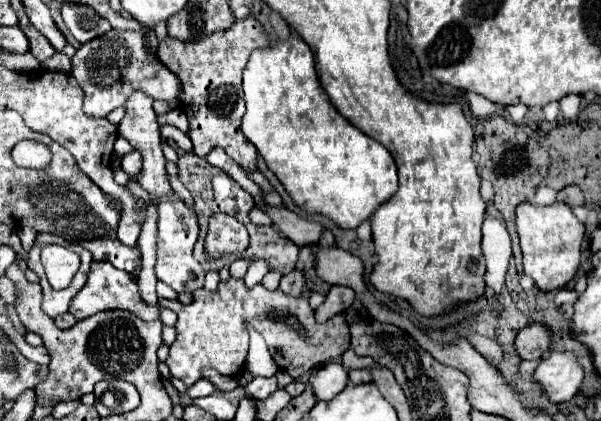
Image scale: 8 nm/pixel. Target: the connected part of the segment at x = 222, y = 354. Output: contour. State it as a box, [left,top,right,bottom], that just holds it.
[158,278,350,386]

